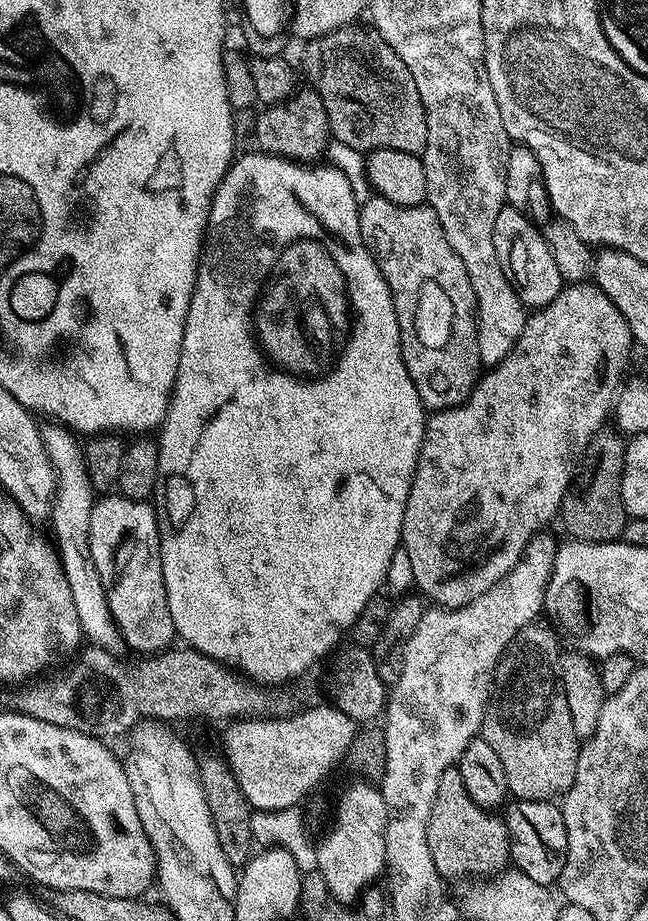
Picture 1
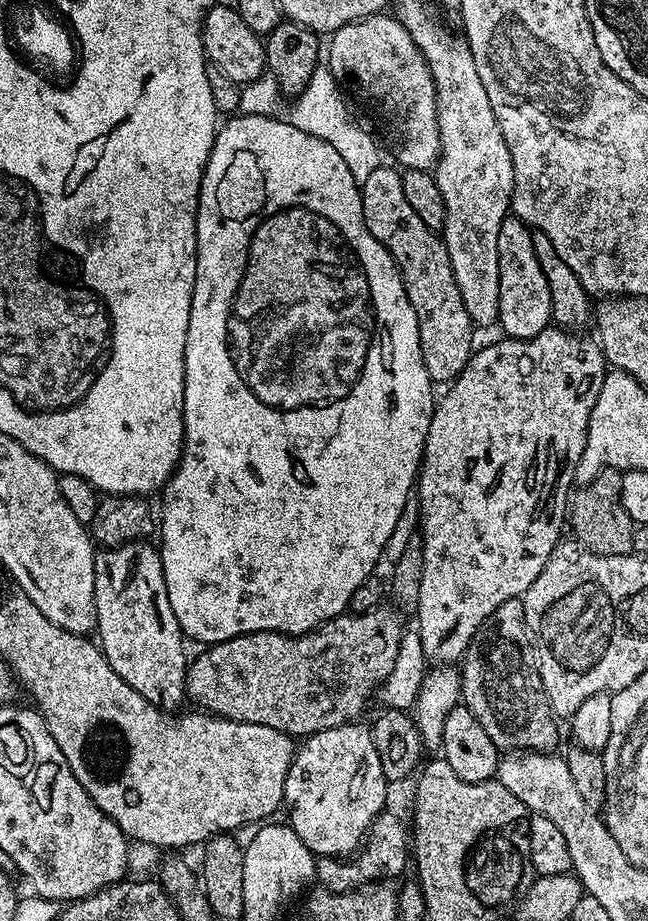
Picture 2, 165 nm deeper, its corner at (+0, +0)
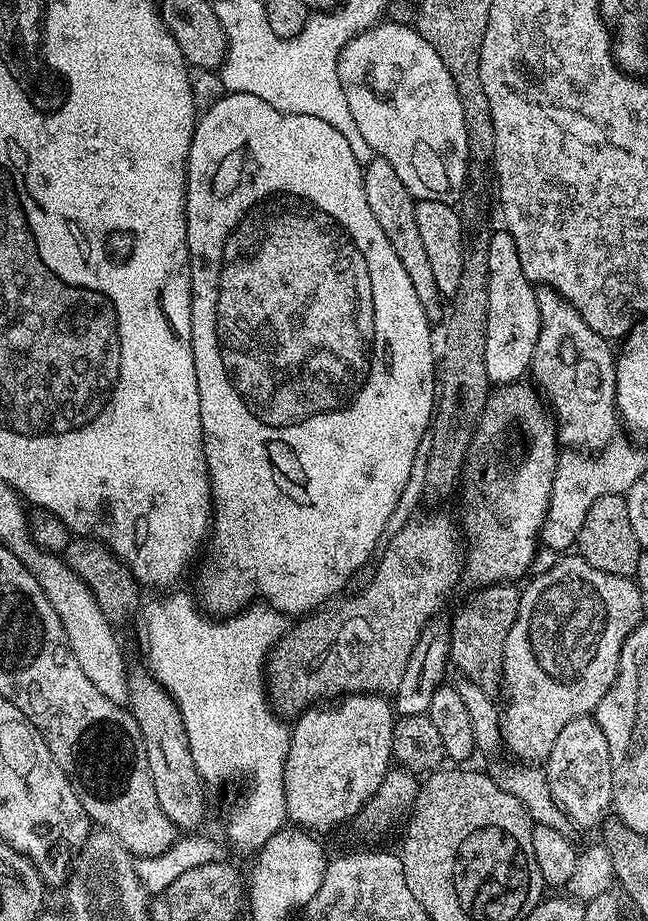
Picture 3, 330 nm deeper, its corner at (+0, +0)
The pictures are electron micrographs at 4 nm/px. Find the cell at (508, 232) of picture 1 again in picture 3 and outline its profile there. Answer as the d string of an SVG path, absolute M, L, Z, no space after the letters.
M506 230L493 231L489 238L489 318L486 329L486 374L493 385L517 383L532 366L534 346L538 346L538 298L536 288L522 274L518 246Z

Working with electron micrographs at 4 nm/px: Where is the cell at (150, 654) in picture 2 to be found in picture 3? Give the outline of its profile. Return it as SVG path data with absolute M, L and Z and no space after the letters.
M151 674L143 675L129 675L128 698L132 717L142 730L146 762L150 762L150 778L154 778L154 794L158 794L158 806L162 806L162 812L166 814L166 818L170 818L176 829L199 829L196 827L204 820L206 785L194 766L194 754L190 754L190 742L186 738L182 714L156 677Z

